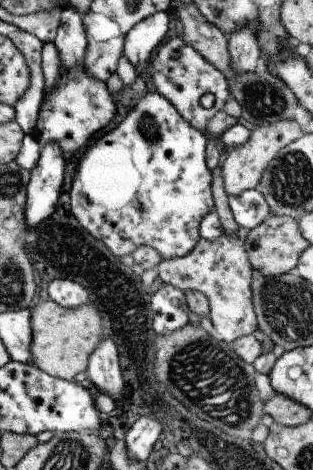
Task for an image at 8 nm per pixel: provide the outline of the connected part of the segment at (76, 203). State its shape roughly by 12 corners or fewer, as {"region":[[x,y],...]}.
{"region":[[159,93],[80,159],[73,216],[116,257],[189,254],[209,139]]}

